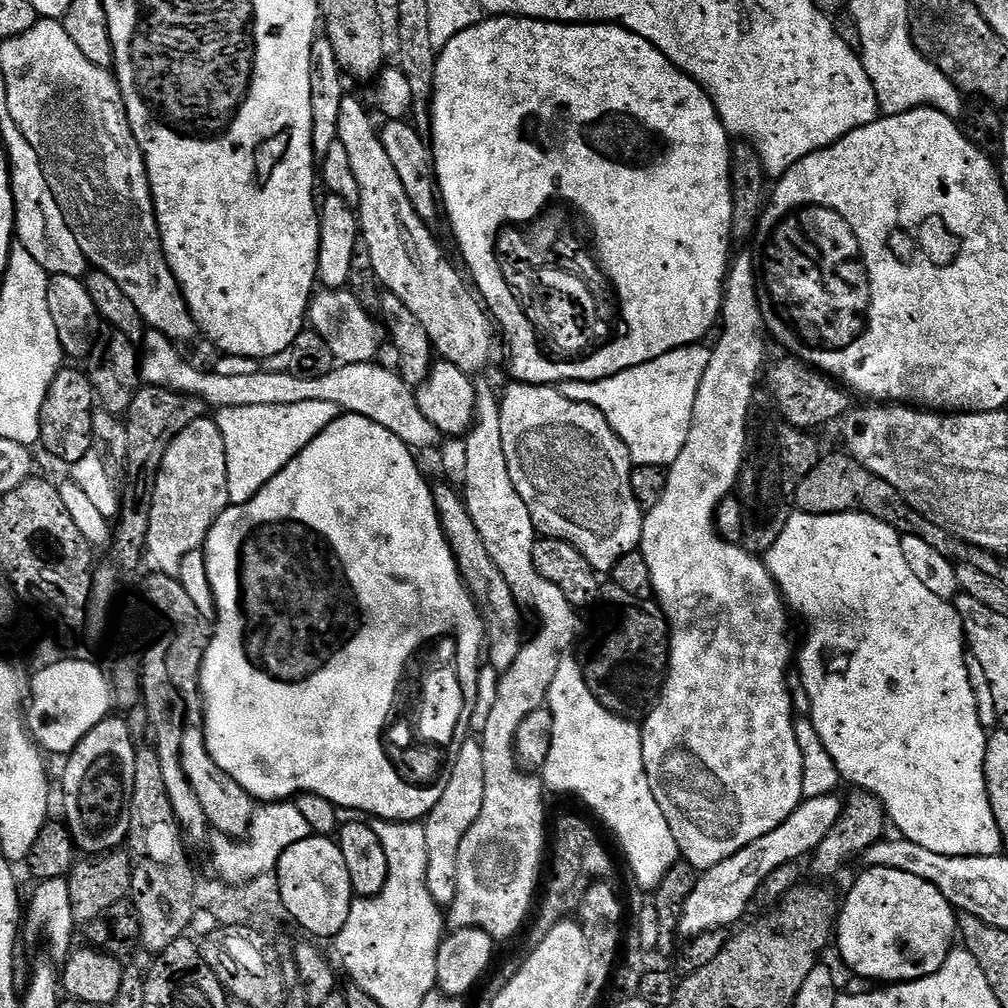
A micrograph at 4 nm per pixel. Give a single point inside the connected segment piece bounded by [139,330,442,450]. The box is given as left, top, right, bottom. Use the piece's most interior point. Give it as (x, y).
(368, 390)

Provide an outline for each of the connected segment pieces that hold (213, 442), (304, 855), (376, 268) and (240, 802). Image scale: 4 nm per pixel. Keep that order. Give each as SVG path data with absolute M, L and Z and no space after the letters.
M215 419L195 420L166 450L162 466L156 473L156 489L151 502L150 530L146 541L146 556L156 563L155 571L162 576L179 577L182 560L190 550L203 549L208 531L217 518L230 507L228 502L228 475L226 474L226 442L222 442L222 430L218 430Z
M315 834L295 843L282 854L275 874L287 915L310 934L334 938L346 924L354 899L350 874L339 843L331 837Z
M345 94L342 98L336 139L340 140L342 147L346 149L346 154L350 157L350 167L354 170L354 178L358 181L358 215L362 244L363 247L368 247L368 260L372 263L373 274L388 287L387 291L391 295L402 298L402 302L406 302L406 307L413 312L414 318L418 318L418 322L426 326L426 334L431 338L435 355L441 361L458 366L469 374L482 371L492 356L494 321L466 280L464 285L459 270L444 257L439 242L432 237L433 229L424 224L422 218L418 218L410 198L406 198L406 190L402 190L402 178L398 178L398 170L394 170L394 165L386 155L386 148L382 146L378 124L372 121L367 106L352 94Z
M203 727L184 728L181 764L190 786L197 794L202 809L205 810L209 825L222 836L233 838L247 836L252 831L252 813L254 811L252 796L246 790L242 790L242 786L238 786L238 782L234 782L234 778L230 778L230 774L226 774L226 770L222 770L222 766L218 766L218 762L214 762L214 758L210 758Z

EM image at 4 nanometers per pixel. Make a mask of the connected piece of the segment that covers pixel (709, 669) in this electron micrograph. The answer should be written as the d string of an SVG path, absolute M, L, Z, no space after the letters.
M751 251L744 252L731 261L728 278L724 282L724 304L720 307L720 337L716 344L711 345L712 357L710 366L706 366L706 374L702 374L698 394L694 398L692 425L686 438L686 446L682 446L682 454L671 461L667 469L666 490L662 498L653 508L647 509L644 518L644 529L638 549L646 558L646 566L650 566L652 591L654 599L664 611L668 619L668 671L664 678L664 688L660 691L660 700L652 707L651 712L642 721L642 775L650 782L650 790L654 790L654 799L662 806L662 814L666 814L666 822L670 822L670 834L674 834L674 842L678 842L683 863L688 863L695 870L713 868L726 858L738 854L750 842L770 834L804 799L802 790L802 749L798 746L796 733L797 713L792 713L792 692L788 689L788 667L794 664L794 648L792 652L792 636L788 633L789 609L780 594L768 568L759 555L745 550L739 543L732 544L719 535L716 529L716 508L727 496L733 495L740 478L740 468L750 448L750 423L748 411L752 408L752 399L756 396L756 383L761 383L762 373L766 368L764 355L768 352L769 341L766 339L764 315L760 309L760 290L756 274L756 261Z

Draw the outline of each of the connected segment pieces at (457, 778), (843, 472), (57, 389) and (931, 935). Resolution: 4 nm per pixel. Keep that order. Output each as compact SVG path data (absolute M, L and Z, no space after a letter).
M469 738L459 747L458 762L454 762L454 774L450 774L446 782L446 791L423 821L428 858L425 886L434 902L441 906L451 906L458 894L458 850L470 826L478 822L478 814L482 814L482 798L486 798L486 770L479 739Z
M836 452L833 456L821 455L814 470L810 470L806 478L802 478L796 491L795 507L801 512L809 512L815 516L865 512L887 524L899 525L898 522L903 518L904 512L906 513L906 508L898 490L894 490L890 482L878 478L873 472L863 468L852 455L841 452Z
M61 367L60 373L50 382L46 402L42 402L40 415L39 447L45 448L56 460L65 466L77 464L86 454L93 451L92 413L97 411L98 399L92 388L87 371L76 368Z
M868 868L852 884L852 889L848 892L848 897L842 900L838 908L838 919L834 929L834 948L840 951L840 956L844 959L844 964L849 968L848 972L853 976L861 976L879 982L884 986L894 984L911 984L914 980L921 980L927 976L933 976L953 955L952 939L958 936L958 913L953 908L952 903L942 895L930 882L922 882L922 878L914 878L914 874L906 874L902 870L890 870L889 868Z

